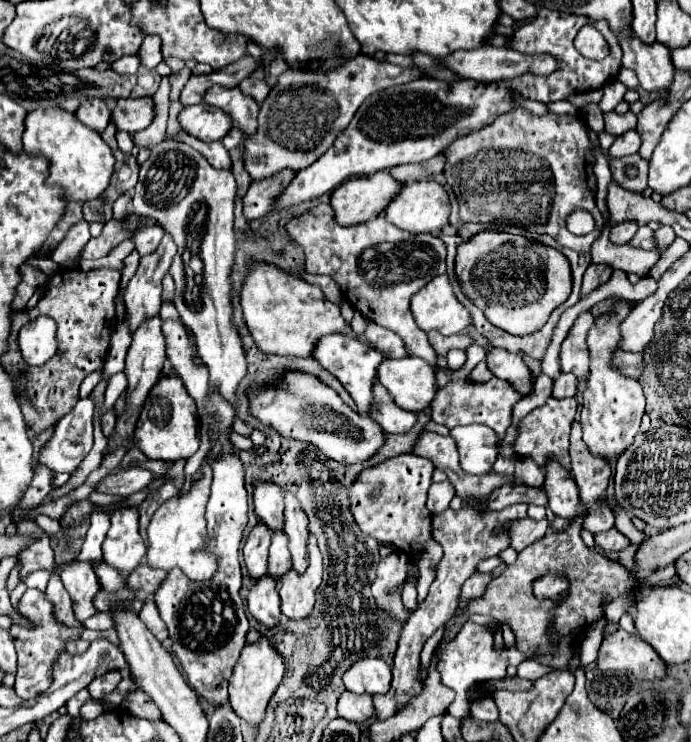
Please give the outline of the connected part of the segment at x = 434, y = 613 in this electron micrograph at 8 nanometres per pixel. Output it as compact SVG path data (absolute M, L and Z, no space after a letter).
M517 503L511 507L505 507L501 511L478 512L469 507L462 507L459 511L447 509L443 513L433 515L433 537L437 543L441 543L445 555L437 567L437 579L429 587L429 595L425 601L417 607L417 611L411 613L407 625L403 627L399 641L397 641L397 651L393 657L393 681L391 689L385 695L373 695L373 705L375 705L375 715L377 719L387 719L393 717L399 709L407 705L407 701L421 691L421 681L417 681L417 667L419 667L419 653L425 645L425 641L431 637L431 633L449 621L457 607L457 599L461 593L461 585L469 575L475 573L477 563L489 557L499 555L505 551L511 543L509 539L509 525L525 519L527 517L527 505Z

